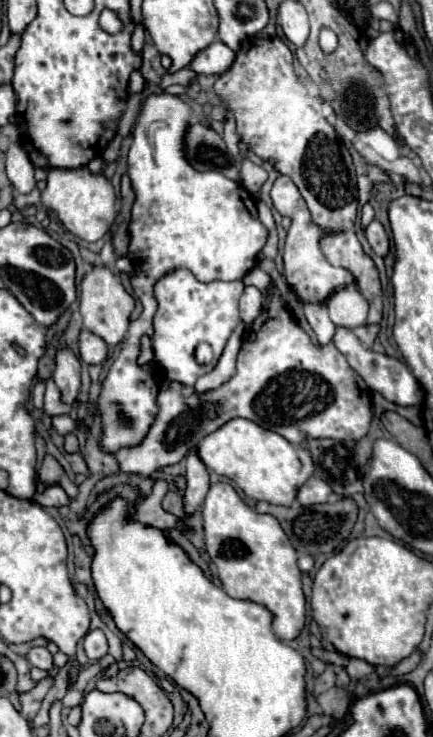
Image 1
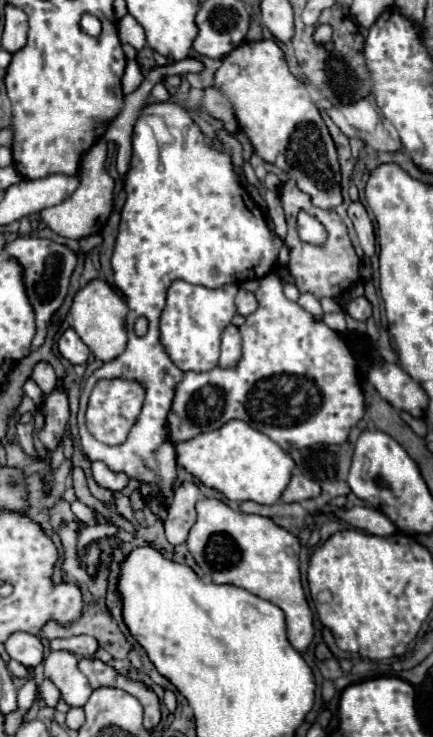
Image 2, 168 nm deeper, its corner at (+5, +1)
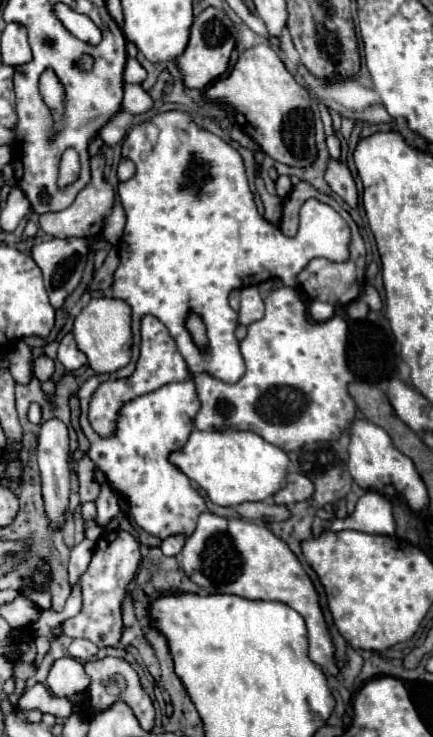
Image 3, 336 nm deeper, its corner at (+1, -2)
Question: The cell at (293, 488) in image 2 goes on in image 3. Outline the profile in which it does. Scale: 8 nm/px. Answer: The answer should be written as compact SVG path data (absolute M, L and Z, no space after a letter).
M288 473L286 487L274 495L274 503L276 505L292 505L292 503L310 499L312 493L314 493L314 485L308 477L300 475L300 473Z

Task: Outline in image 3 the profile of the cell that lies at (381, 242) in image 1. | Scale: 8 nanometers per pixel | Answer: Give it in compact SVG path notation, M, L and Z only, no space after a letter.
M330 159L324 171L324 179L330 185L330 189L340 195L350 207L358 205L358 191L354 185L354 179L350 175L350 169L346 167L346 163Z

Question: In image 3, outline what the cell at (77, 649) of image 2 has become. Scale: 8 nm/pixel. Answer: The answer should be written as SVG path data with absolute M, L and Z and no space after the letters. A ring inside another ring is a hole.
M104 531L96 541L94 557L90 567L82 575L82 609L76 617L64 621L64 635L82 637L74 639L68 647L68 655L78 661L92 661L98 653L98 647L116 647L122 639L122 601L126 587L136 575L140 563L140 545L126 531ZM92 641L92 643L90 643ZM98 645L98 647L96 647Z

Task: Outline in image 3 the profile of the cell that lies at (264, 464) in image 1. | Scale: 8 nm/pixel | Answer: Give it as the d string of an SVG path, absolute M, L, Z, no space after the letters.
M192 431L180 451L170 453L170 463L196 481L212 503L222 507L244 501L264 501L284 487L288 455L250 431Z

